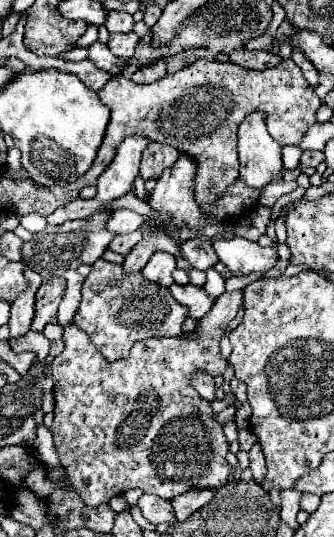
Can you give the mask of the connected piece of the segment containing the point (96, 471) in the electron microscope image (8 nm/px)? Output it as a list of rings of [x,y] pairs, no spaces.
[[[235,291],[235,293],[223,293],[213,309],[201,317],[197,329],[193,333],[189,333],[187,337],[173,337],[173,339],[145,339],[141,343],[137,343],[129,357],[127,359],[119,359],[119,361],[105,361],[105,357],[101,357],[101,353],[97,353],[95,345],[89,341],[89,335],[83,333],[81,329],[77,329],[71,321],[67,321],[65,325],[65,333],[63,333],[63,341],[65,341],[65,349],[61,355],[57,355],[51,363],[51,373],[53,373],[53,395],[55,395],[55,409],[53,409],[53,443],[55,443],[55,449],[59,453],[59,459],[61,459],[61,465],[69,477],[69,481],[73,483],[73,489],[79,493],[79,497],[83,499],[85,505],[91,505],[91,507],[97,507],[97,505],[103,505],[107,503],[111,497],[115,495],[123,495],[127,489],[143,489],[145,493],[153,493],[157,497],[163,497],[163,499],[173,499],[181,493],[187,493],[189,489],[211,489],[211,491],[217,491],[221,489],[221,485],[227,485],[227,477],[231,473],[231,467],[227,463],[227,453],[229,453],[229,441],[223,433],[223,425],[215,421],[215,415],[213,415],[213,409],[211,409],[211,403],[205,401],[191,385],[191,377],[201,371],[201,373],[209,373],[211,377],[217,377],[217,375],[223,375],[225,369],[227,369],[227,361],[221,357],[219,353],[219,343],[221,339],[227,335],[227,327],[229,323],[237,317],[237,311],[239,311],[239,305],[243,301],[243,291]]]

